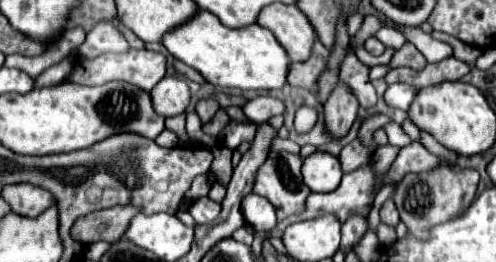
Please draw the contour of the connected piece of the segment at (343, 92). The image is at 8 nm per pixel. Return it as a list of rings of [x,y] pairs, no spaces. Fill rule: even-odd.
[[[343,82],[337,84],[329,100],[323,104],[327,136],[333,140],[341,140],[343,136],[347,136],[349,128],[357,118],[357,108],[359,108],[359,102],[353,96],[353,92]]]

